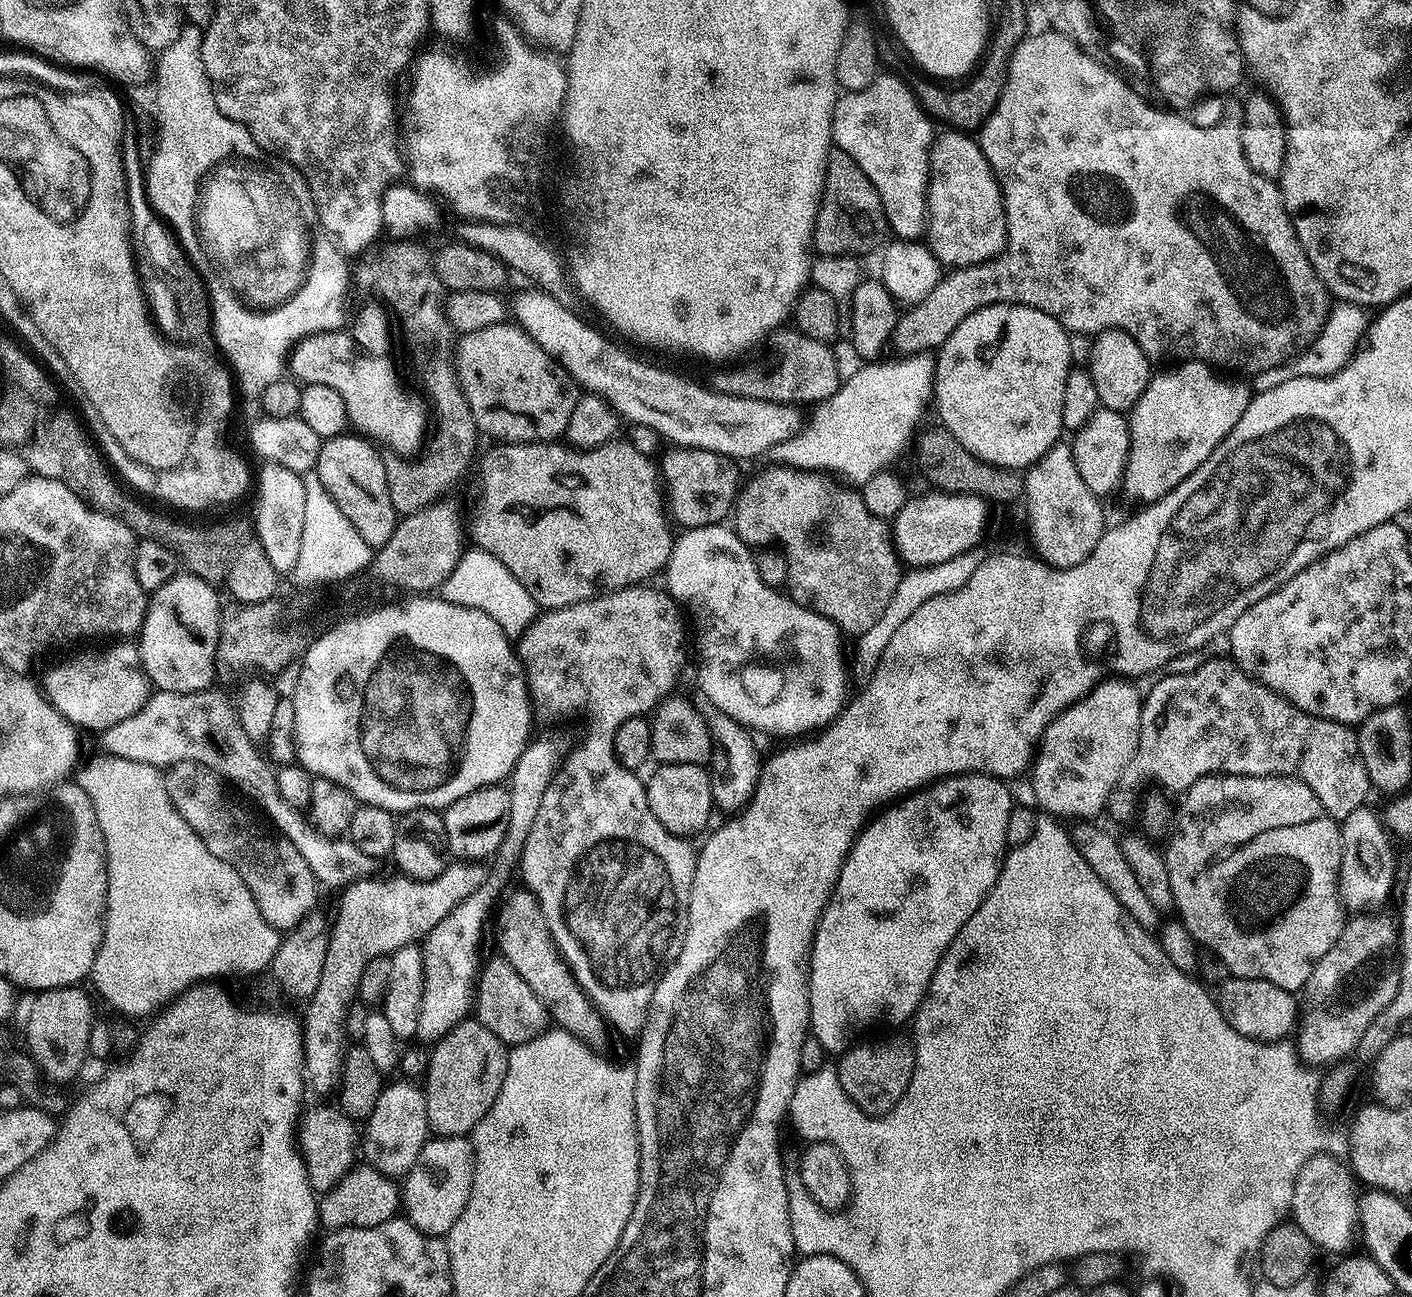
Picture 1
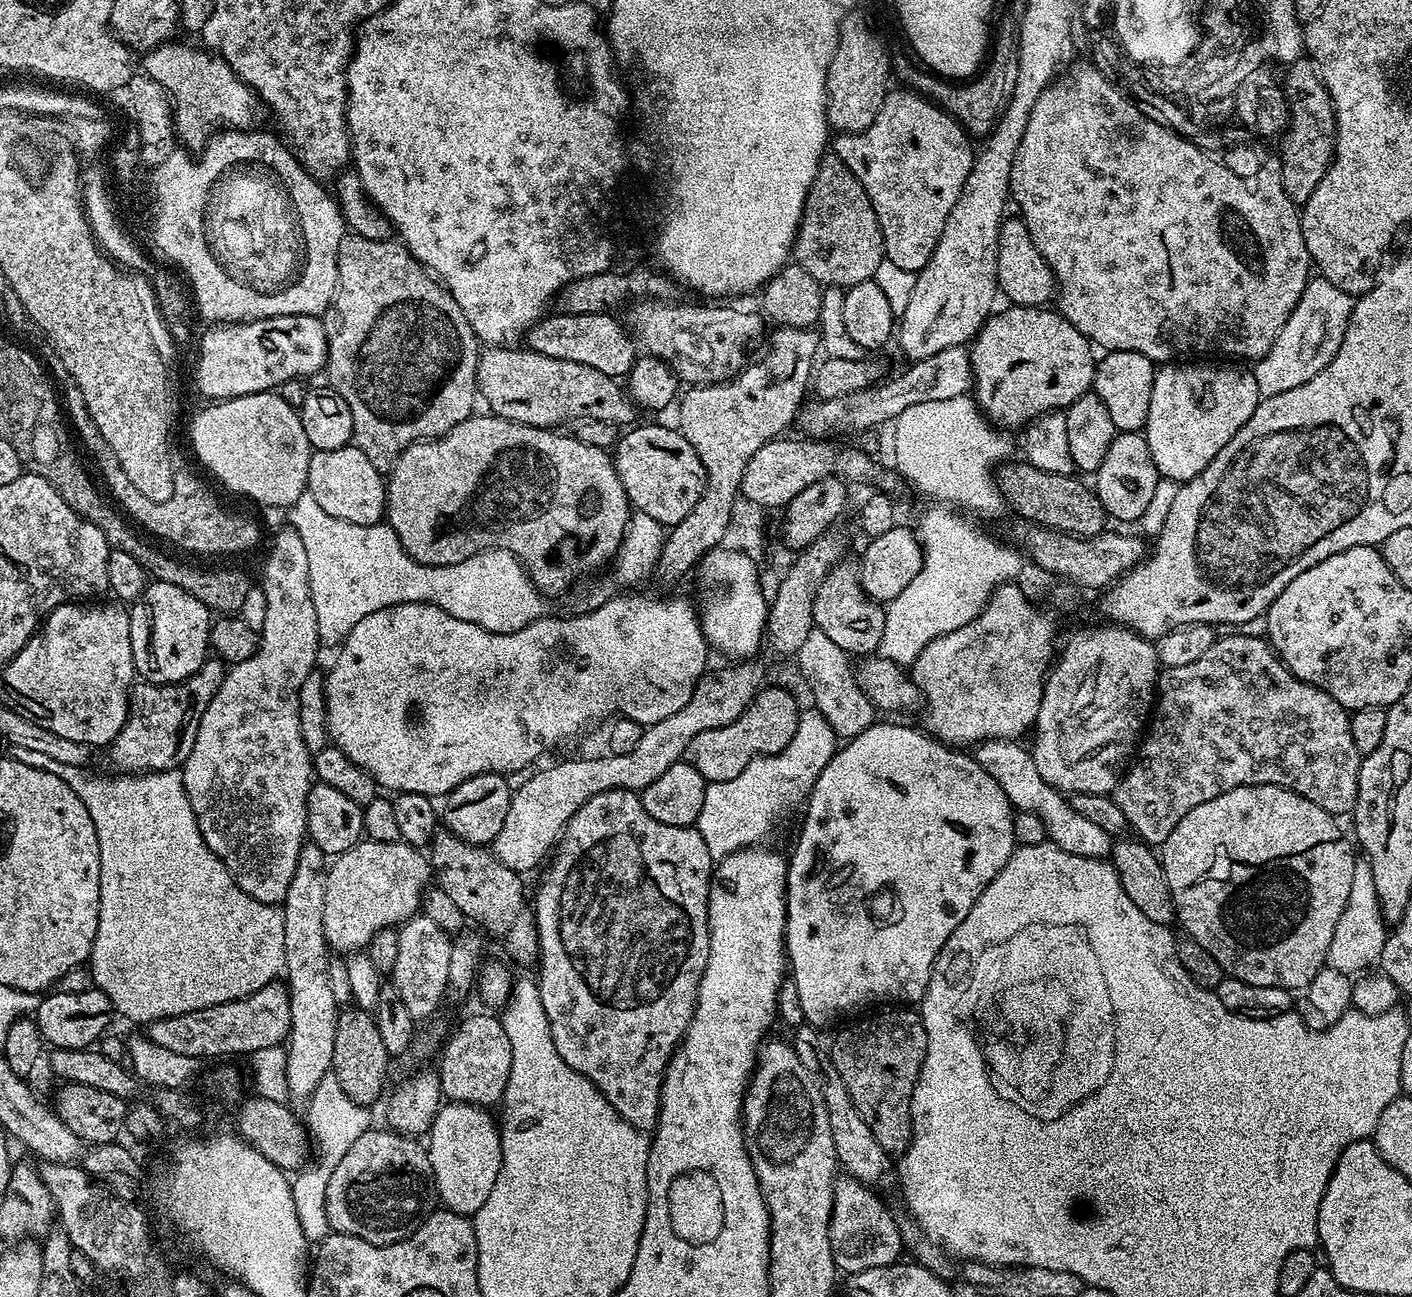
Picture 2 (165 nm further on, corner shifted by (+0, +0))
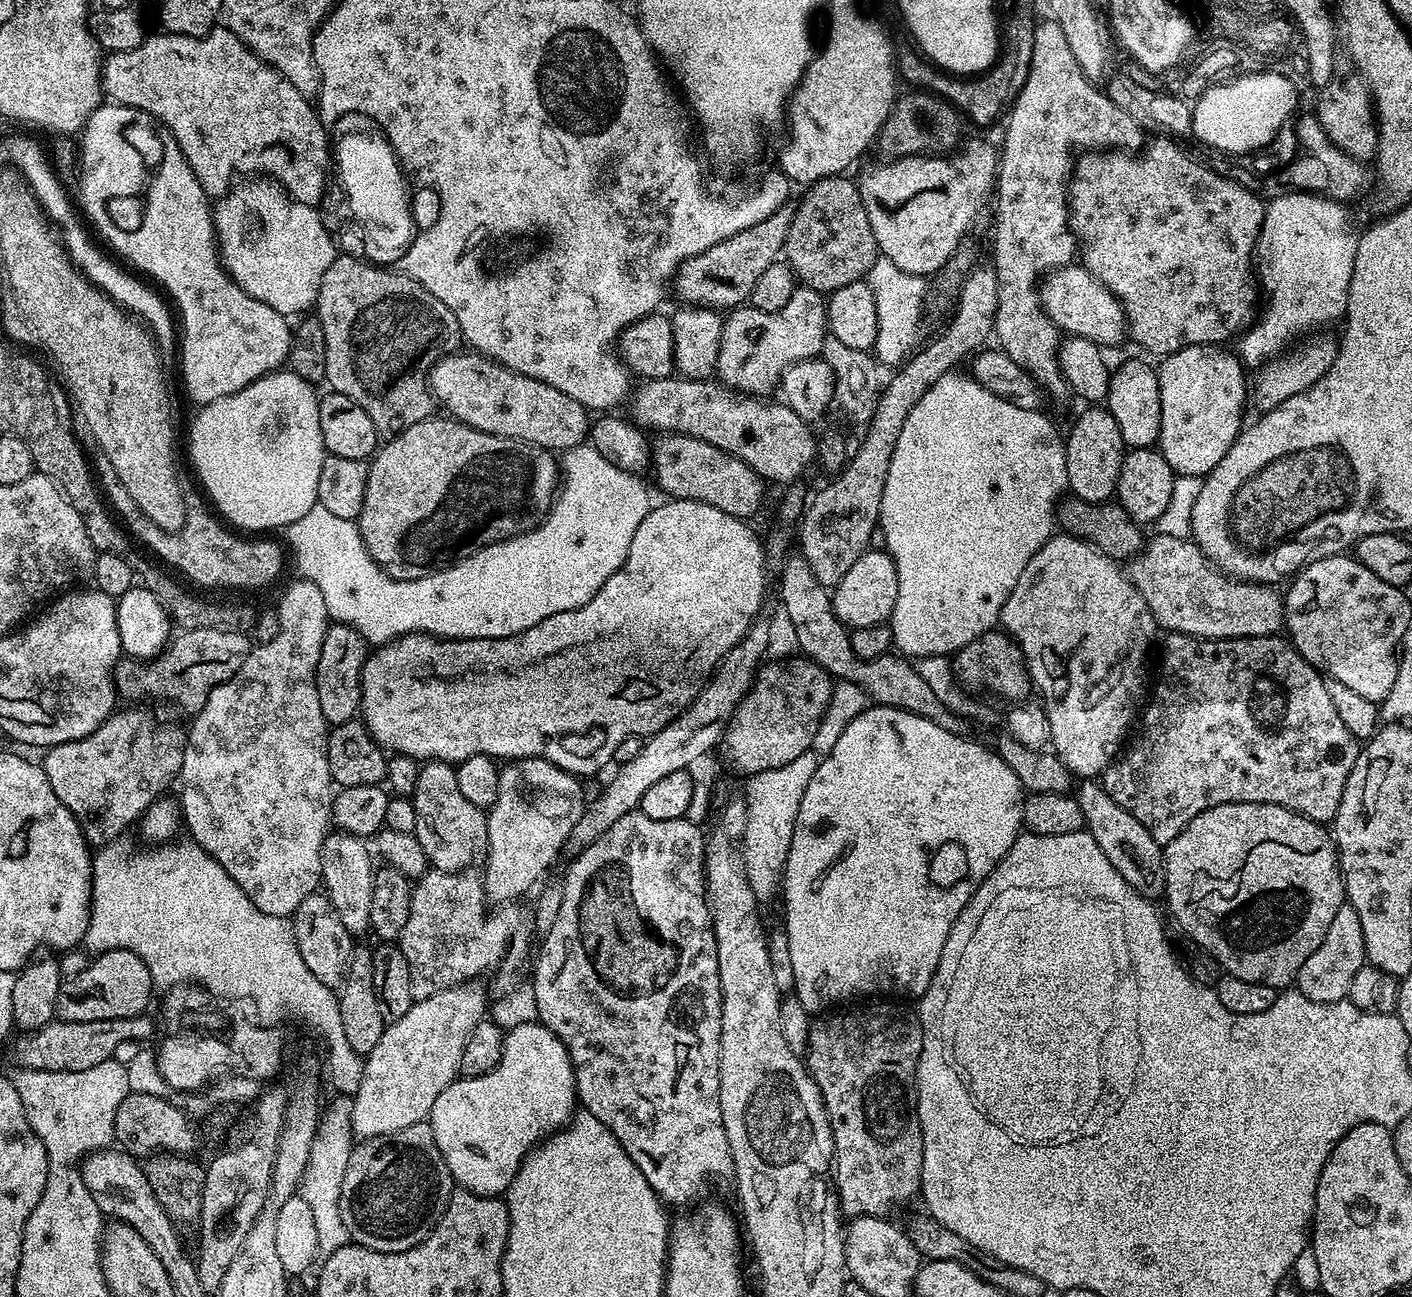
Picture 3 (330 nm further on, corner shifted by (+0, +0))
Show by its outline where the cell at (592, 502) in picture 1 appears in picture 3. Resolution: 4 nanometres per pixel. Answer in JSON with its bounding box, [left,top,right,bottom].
[358,415,558,580]

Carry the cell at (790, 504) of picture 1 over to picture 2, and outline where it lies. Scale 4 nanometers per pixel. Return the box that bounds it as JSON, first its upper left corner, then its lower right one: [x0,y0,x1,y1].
[812,562,886,658]

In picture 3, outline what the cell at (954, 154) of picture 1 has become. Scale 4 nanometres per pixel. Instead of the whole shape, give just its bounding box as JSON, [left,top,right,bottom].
[1038,262,1128,350]

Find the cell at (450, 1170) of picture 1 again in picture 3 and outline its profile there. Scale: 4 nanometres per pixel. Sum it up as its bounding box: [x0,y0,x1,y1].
[430,1022,578,1197]

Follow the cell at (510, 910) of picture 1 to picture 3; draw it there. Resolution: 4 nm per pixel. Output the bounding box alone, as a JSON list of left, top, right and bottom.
[410,761,488,872]

